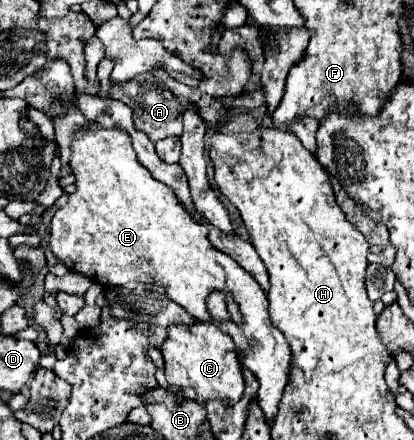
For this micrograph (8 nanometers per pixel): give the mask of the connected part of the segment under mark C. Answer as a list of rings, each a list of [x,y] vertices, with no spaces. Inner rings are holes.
[[[214,291],[208,297],[208,313],[212,315],[212,321],[196,319],[192,325],[168,325],[168,337],[162,345],[164,375],[170,387],[194,387],[198,403],[206,403],[210,399],[230,399],[230,403],[236,403],[244,393],[244,379],[232,338],[218,329],[222,321],[230,319],[224,293]]]

